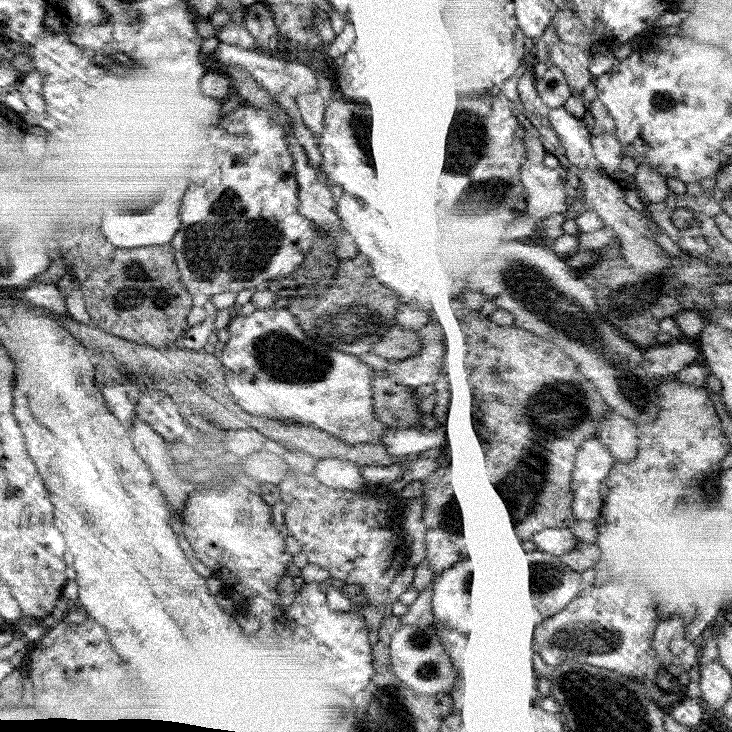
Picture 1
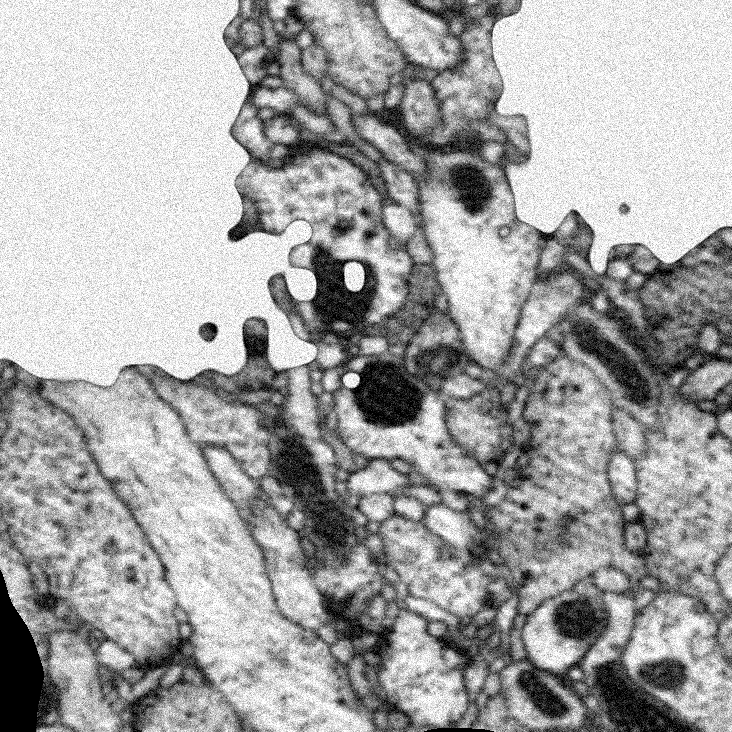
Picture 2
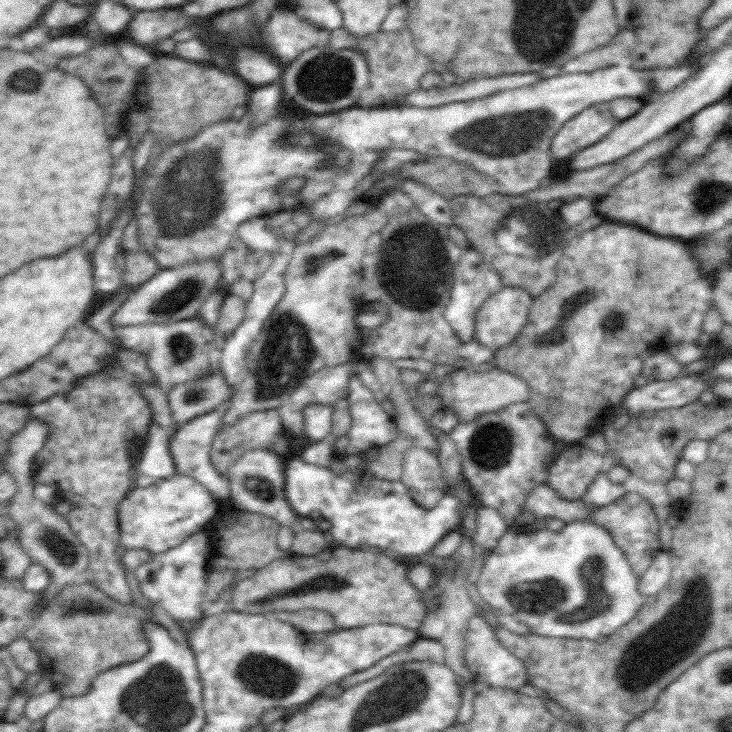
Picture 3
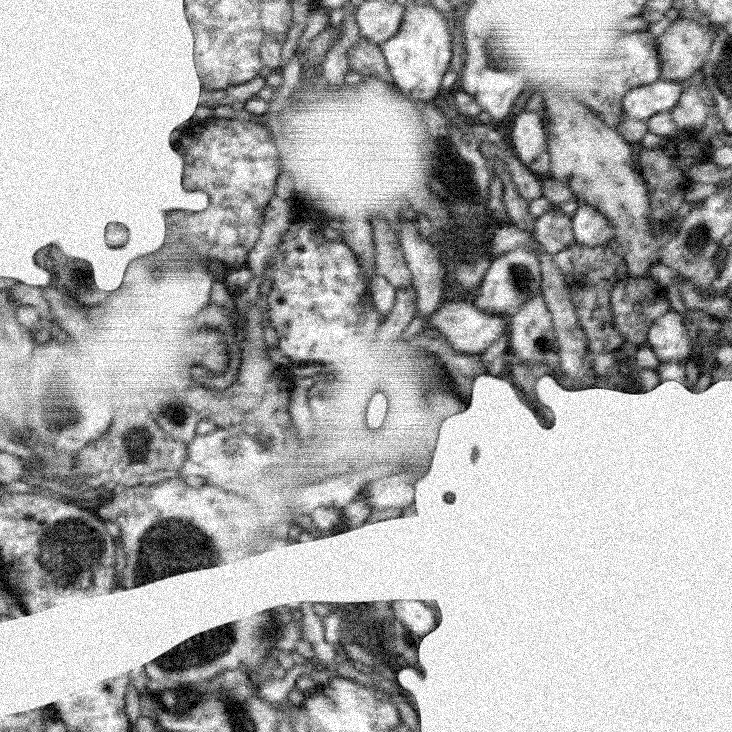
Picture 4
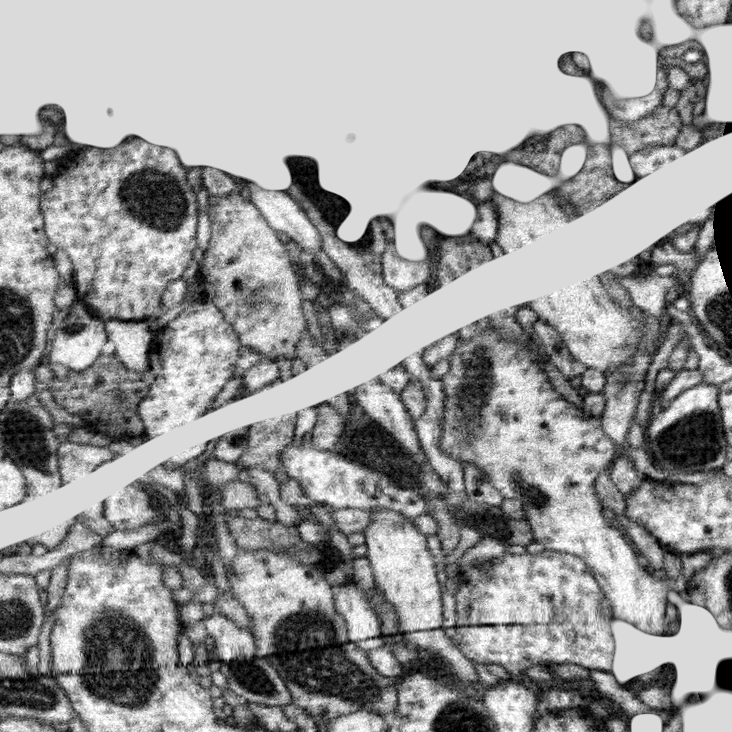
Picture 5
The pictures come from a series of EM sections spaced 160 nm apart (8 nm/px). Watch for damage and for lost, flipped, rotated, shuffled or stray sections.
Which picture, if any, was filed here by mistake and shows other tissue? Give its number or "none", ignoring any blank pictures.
3

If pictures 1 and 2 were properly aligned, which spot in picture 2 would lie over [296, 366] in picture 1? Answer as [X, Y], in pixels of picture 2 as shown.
[396, 403]

